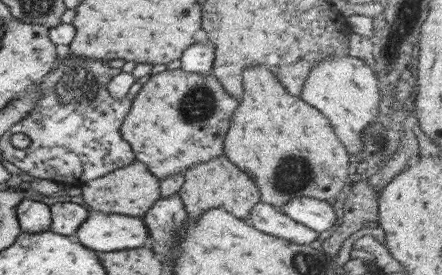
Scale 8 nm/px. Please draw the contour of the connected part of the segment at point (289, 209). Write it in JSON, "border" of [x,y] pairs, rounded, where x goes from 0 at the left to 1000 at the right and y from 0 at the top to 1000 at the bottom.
{"border":[[[699,713],[658,720],[654,735],[645,735],[640,749],[627,760],[658,800],[719,847],[744,836],[762,793],[749,753],[749,735],[699,720]]]}

